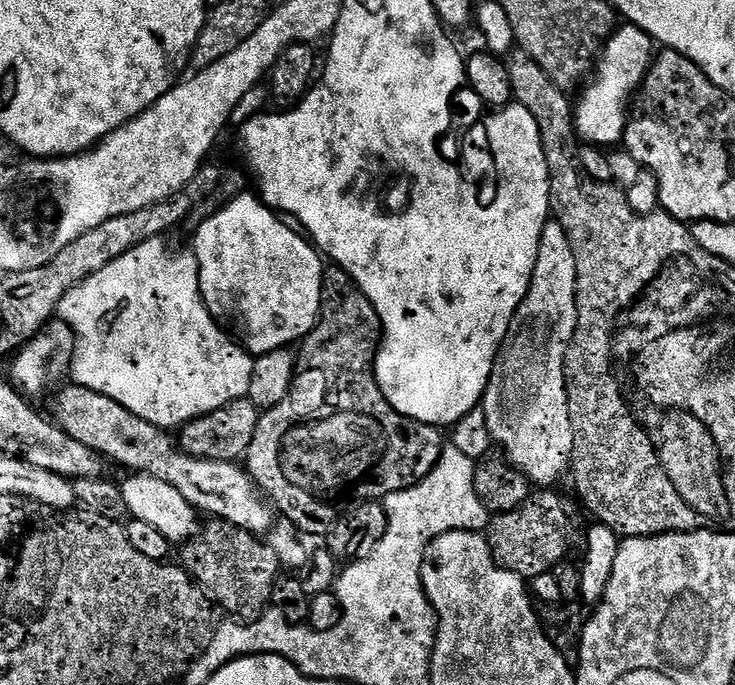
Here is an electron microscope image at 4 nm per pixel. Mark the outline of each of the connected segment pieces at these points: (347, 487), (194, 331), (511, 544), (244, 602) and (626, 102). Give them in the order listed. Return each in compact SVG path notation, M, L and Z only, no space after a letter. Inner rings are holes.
M325 267L320 319L299 345L292 389L278 406L261 415L246 457L246 471L252 477L252 483L271 500L287 523L297 526L336 524L357 504L383 501L390 494L422 482L444 453L446 441L437 425L423 424L398 414L382 394L376 377L376 354L381 343L380 315L370 298L366 298L346 270Z
M164 238L142 242L142 246L134 246L134 250L122 254L122 258L114 258L114 262L110 262L110 266L104 267L103 270L98 270L98 274L86 278L81 284L74 286L68 291L62 298L58 309L58 316L59 319L65 320L68 323L72 328L72 333L76 336L76 349L72 352L70 376L77 385L88 387L92 391L97 391L98 394L114 399L127 410L130 410L131 414L136 414L139 418L153 423L158 428L176 430L190 421L198 419L199 416L205 416L222 406L226 406L232 400L245 399L250 390L250 374L252 373L254 357L247 348L237 343L221 327L204 304L204 299L200 293L200 271L198 270L195 251L175 252L167 244L168 242Z
M536 490L517 509L495 513L488 521L486 535L496 561L528 582L553 571L556 564L566 560L576 536L577 505L573 504L567 504L556 490Z
M212 518L207 522L209 524L205 528L203 525L196 535L179 549L180 556L184 559L182 567L223 611L224 608L228 611L229 617L239 618L244 622L255 620L263 612L268 611L272 603L274 582L282 575L282 565L276 557L276 551L257 533L242 530L228 520Z
M625 23L623 26L617 27L616 31L608 37L602 49L602 55L595 65L594 79L583 89L583 91L585 90L584 97L580 101L577 99L574 104L576 135L581 141L589 140L586 142L592 146L604 146L602 144L619 145L623 141L624 128L628 124L630 115L630 105L633 103L640 85L644 83L653 59L654 41L652 37L647 36L640 28L635 28L633 24Z

